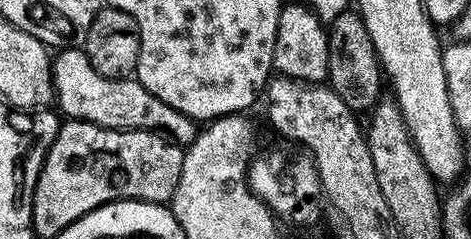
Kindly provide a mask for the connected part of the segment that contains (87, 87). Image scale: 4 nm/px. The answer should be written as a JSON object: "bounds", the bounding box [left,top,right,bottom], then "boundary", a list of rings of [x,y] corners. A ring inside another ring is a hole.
{"bounds":[51,48,197,147],"boundary":[[[60,48],[53,57],[51,77],[55,81],[55,101],[63,108],[64,118],[88,121],[106,129],[150,129],[184,147],[195,142],[197,122],[194,119],[157,99],[157,95],[153,95],[137,79],[101,75],[89,63],[82,48]]]}

